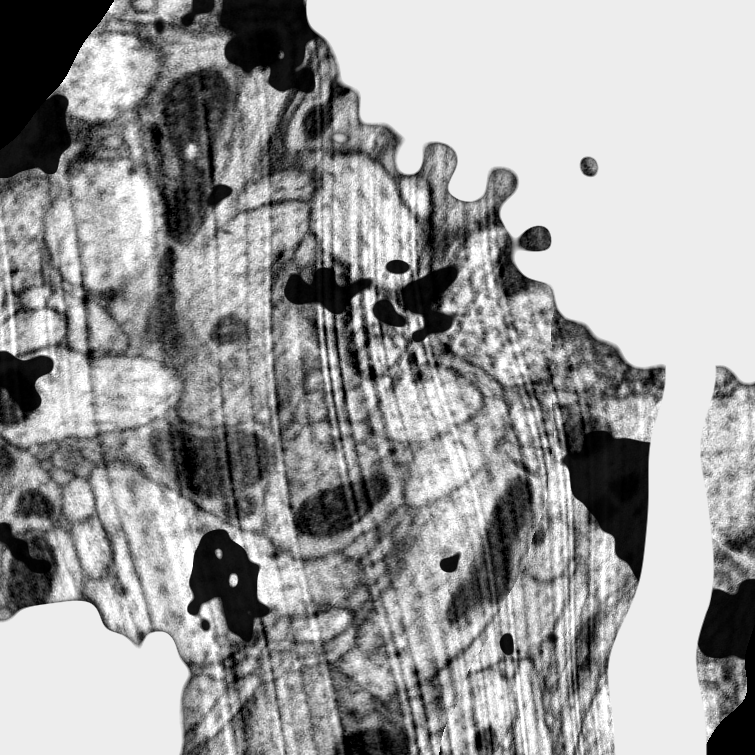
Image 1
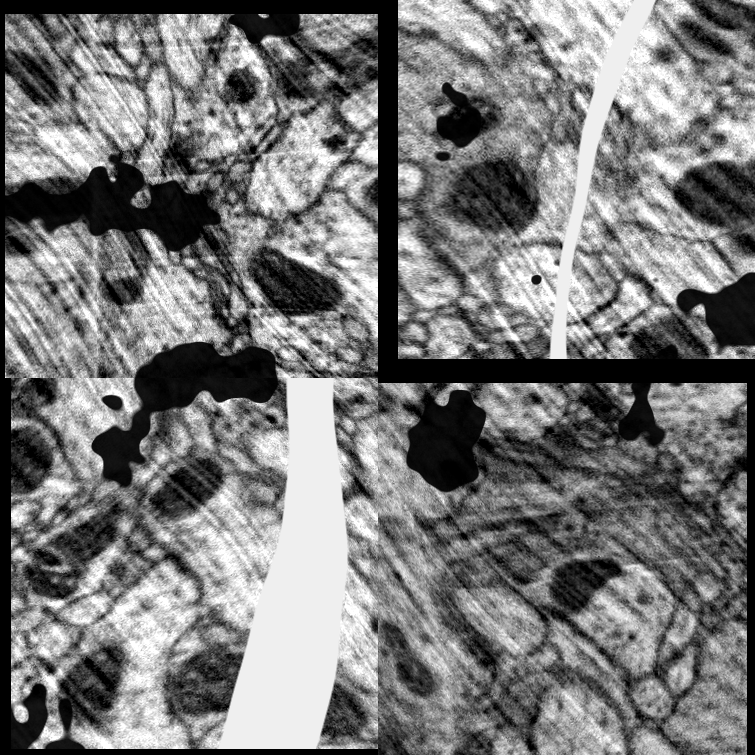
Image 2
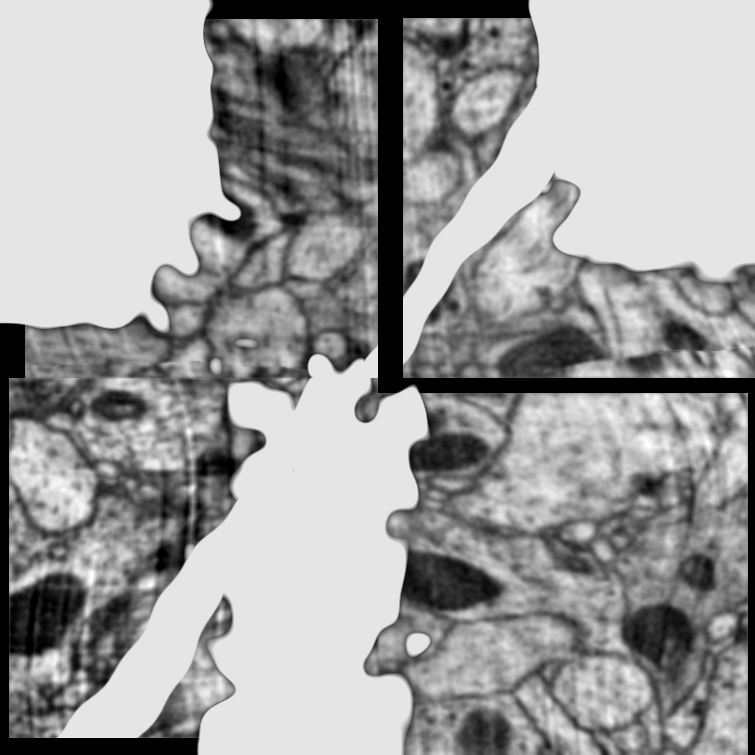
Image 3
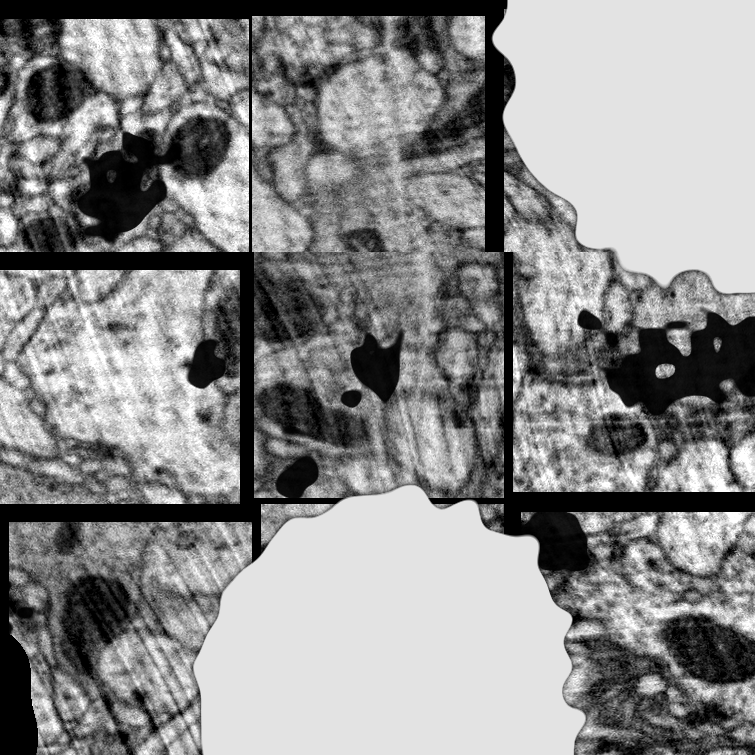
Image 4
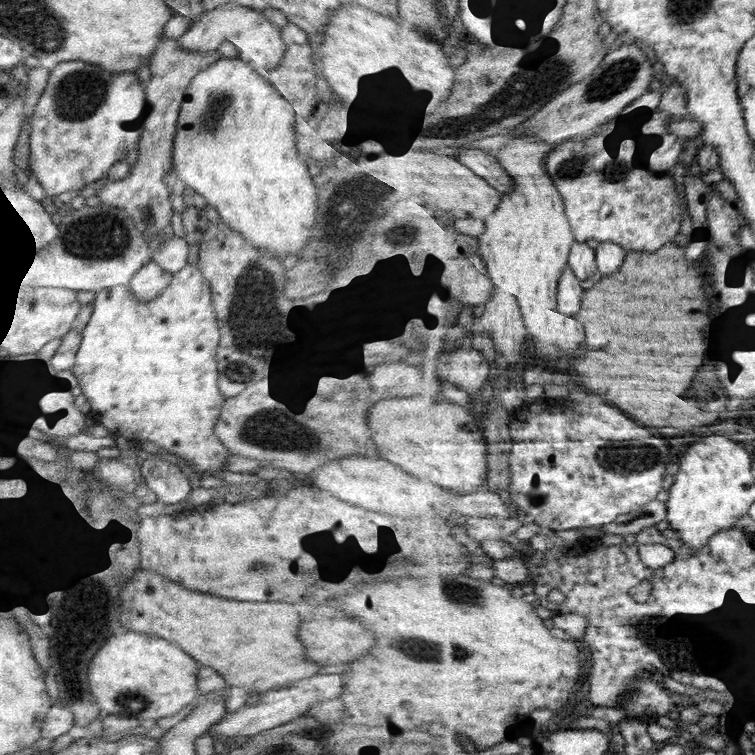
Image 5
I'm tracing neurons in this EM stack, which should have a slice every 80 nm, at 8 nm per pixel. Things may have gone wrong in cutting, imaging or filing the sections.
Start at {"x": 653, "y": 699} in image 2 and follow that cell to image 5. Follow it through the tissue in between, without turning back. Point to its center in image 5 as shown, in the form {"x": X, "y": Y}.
{"x": 583, "y": 261}

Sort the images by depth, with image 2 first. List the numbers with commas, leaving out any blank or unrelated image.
2, 3, 4, 1, 5

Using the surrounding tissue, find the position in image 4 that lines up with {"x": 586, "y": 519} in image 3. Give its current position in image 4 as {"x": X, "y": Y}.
{"x": 161, "y": 491}

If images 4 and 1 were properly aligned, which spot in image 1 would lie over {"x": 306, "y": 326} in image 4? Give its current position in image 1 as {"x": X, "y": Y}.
{"x": 264, "y": 457}

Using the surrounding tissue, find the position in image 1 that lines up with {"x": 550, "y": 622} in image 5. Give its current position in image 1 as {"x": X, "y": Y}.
{"x": 656, "y": 394}

